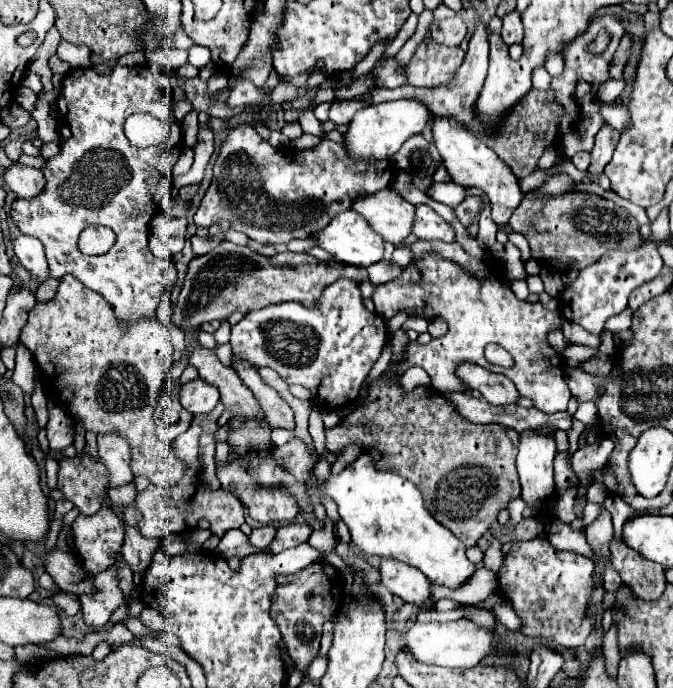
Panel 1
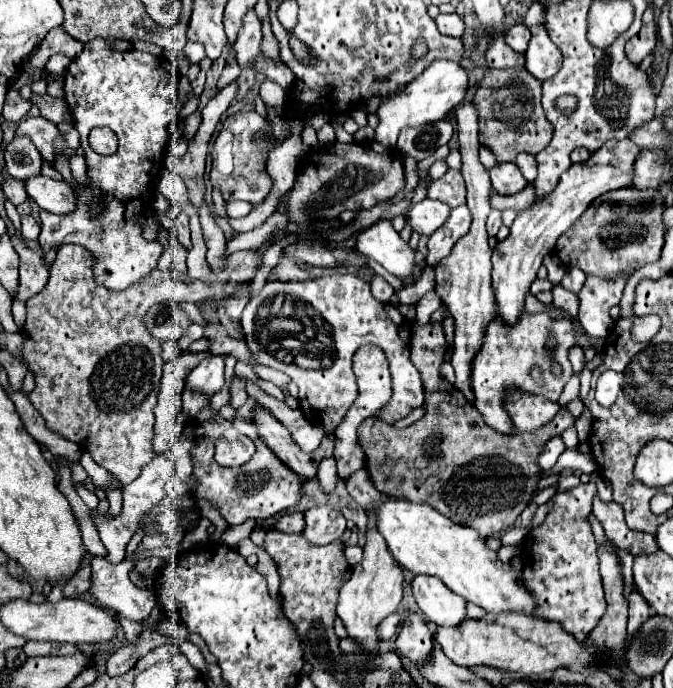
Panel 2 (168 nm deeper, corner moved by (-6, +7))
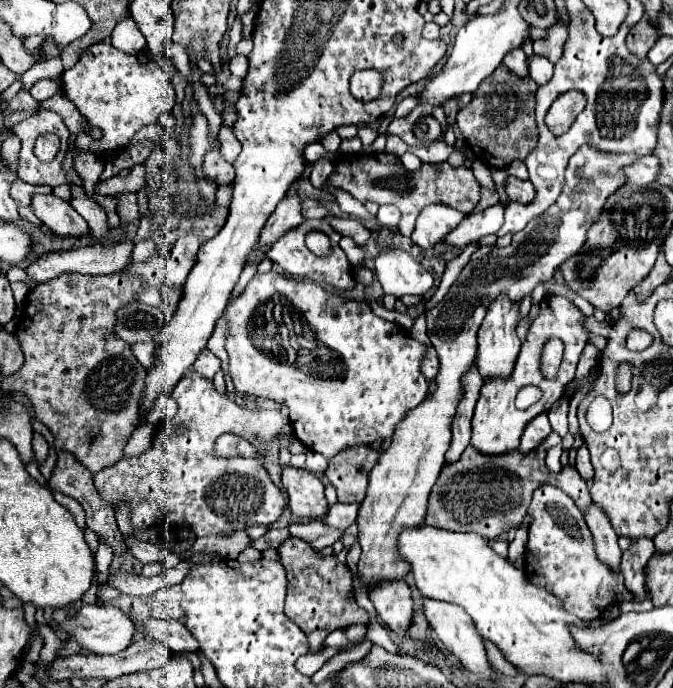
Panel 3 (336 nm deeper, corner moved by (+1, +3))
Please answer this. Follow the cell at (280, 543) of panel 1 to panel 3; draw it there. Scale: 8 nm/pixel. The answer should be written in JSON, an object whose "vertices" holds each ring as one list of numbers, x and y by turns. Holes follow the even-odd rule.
{"vertices":[[337,503,337,505,329,507,329,511,325,513,325,517,321,521,327,527,331,527,331,529,345,531,351,523,355,523,357,509,359,509,359,505,343,505,343,503]]}

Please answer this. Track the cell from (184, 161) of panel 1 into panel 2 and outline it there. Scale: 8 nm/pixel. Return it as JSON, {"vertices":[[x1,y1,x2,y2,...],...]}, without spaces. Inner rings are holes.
{"vertices":[[232,49,229,53,226,67,224,68,219,80,218,86,225,87,230,82,235,81,241,73,241,69,237,63,236,52]]}

